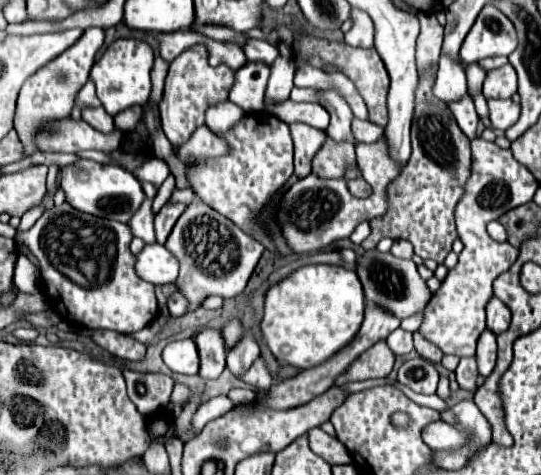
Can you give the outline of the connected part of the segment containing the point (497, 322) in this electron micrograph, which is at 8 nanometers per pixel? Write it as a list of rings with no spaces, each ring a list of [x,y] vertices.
[[[496,296],[488,302],[486,306],[486,314],[488,314],[488,320],[486,320],[486,326],[488,330],[492,330],[494,334],[502,334],[508,330],[510,326],[510,310],[504,302],[500,302]]]

